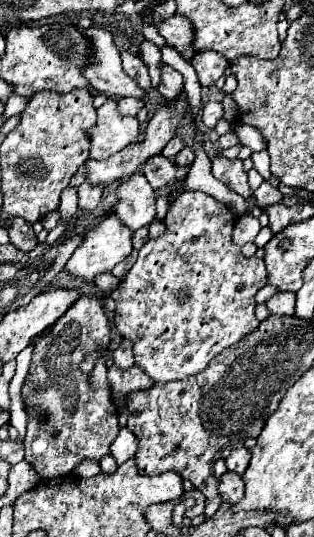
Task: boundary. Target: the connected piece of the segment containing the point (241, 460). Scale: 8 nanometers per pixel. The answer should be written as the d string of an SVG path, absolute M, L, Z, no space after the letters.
M241 447L241 449L231 451L231 455L225 459L225 463L227 463L227 469L229 471L235 471L237 475L243 475L243 471L249 465L249 449Z

